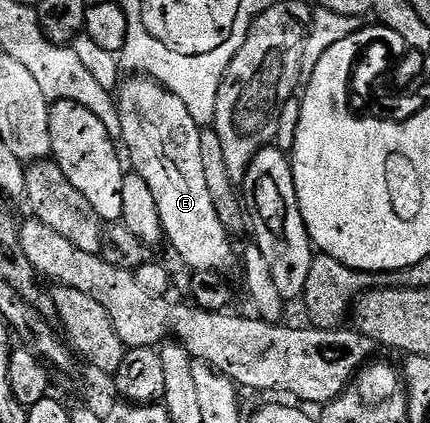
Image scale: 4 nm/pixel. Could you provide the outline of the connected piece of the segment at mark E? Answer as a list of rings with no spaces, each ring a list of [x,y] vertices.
[[[143,74],[133,75],[132,80],[125,79],[118,88],[118,107],[120,110],[120,121],[122,122],[122,138],[124,139],[123,147],[128,148],[128,156],[132,159],[135,175],[146,178],[146,182],[150,186],[151,192],[154,193],[154,202],[158,202],[158,214],[162,218],[162,226],[164,227],[164,236],[166,240],[172,243],[171,249],[175,253],[180,253],[182,258],[186,260],[195,270],[199,269],[213,269],[215,271],[228,270],[232,263],[237,263],[238,252],[232,249],[232,240],[230,232],[224,227],[220,221],[219,212],[215,209],[214,199],[210,196],[210,189],[206,182],[206,168],[202,162],[202,138],[200,137],[201,125],[196,123],[195,118],[190,114],[190,110],[186,110],[186,102],[182,102],[182,98],[178,98],[168,88],[163,88],[157,80],[152,79],[150,76]]]

